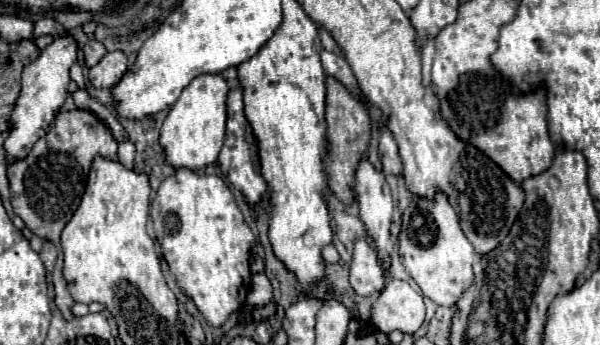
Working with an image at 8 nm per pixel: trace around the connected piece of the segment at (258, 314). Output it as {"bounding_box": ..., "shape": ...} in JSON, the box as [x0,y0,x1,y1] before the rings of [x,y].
{"bounding_box":[252,300,276,321],"shape":[[[272,300],[264,307],[252,311],[252,319],[253,321],[265,320],[273,316],[275,312],[276,312],[276,306],[275,306],[275,302]]]}

